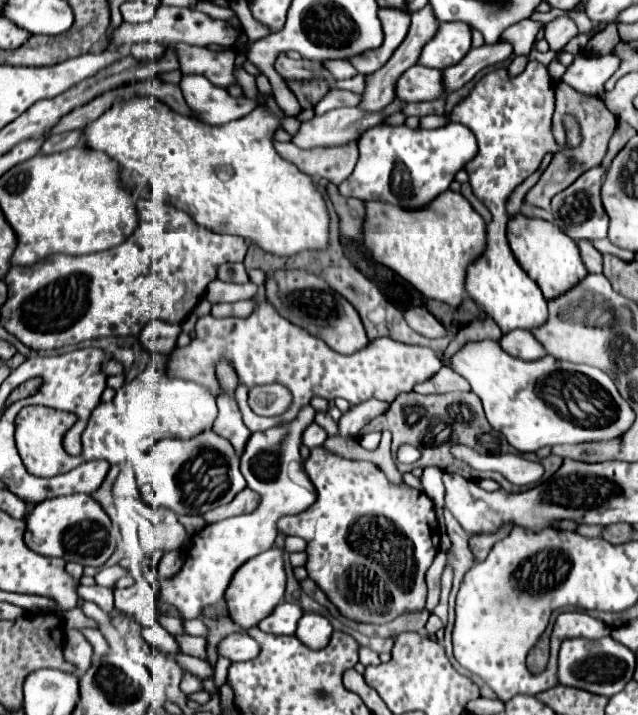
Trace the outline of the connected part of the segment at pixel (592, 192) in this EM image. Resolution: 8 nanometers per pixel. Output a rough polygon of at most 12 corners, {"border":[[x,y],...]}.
{"border":[[604,166],[554,196],[554,222],[576,242],[608,236]]}

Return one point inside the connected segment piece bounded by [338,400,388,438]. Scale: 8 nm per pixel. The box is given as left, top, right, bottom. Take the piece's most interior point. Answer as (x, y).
(350, 425)

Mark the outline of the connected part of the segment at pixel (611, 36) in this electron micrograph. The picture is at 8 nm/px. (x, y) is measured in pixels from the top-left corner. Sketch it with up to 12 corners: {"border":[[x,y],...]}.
{"border":[[614,24],[598,32],[586,46],[588,54],[604,56],[620,42]]}

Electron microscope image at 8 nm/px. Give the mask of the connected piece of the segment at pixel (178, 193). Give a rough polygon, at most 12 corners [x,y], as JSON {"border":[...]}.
{"border":[[114,104],[84,144],[122,182],[268,254],[328,250],[328,206],[266,106],[206,126]]}

